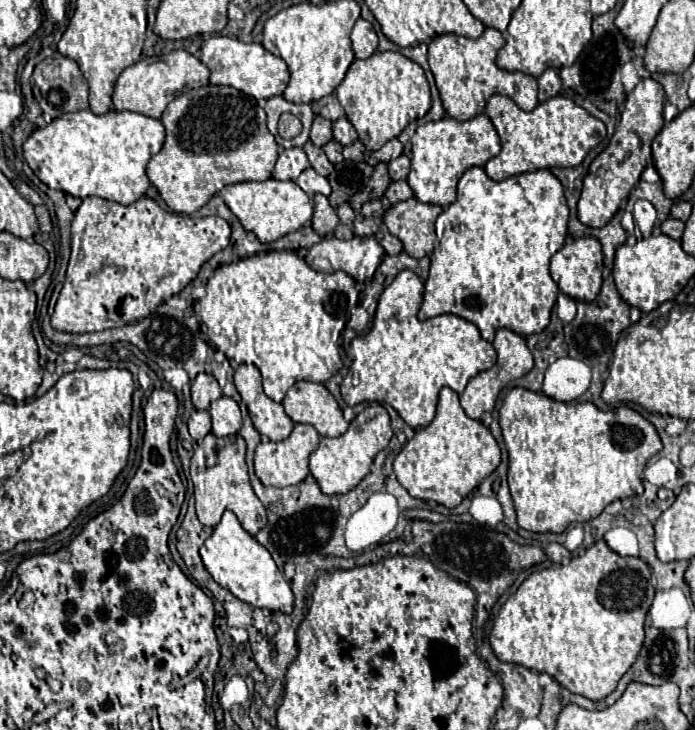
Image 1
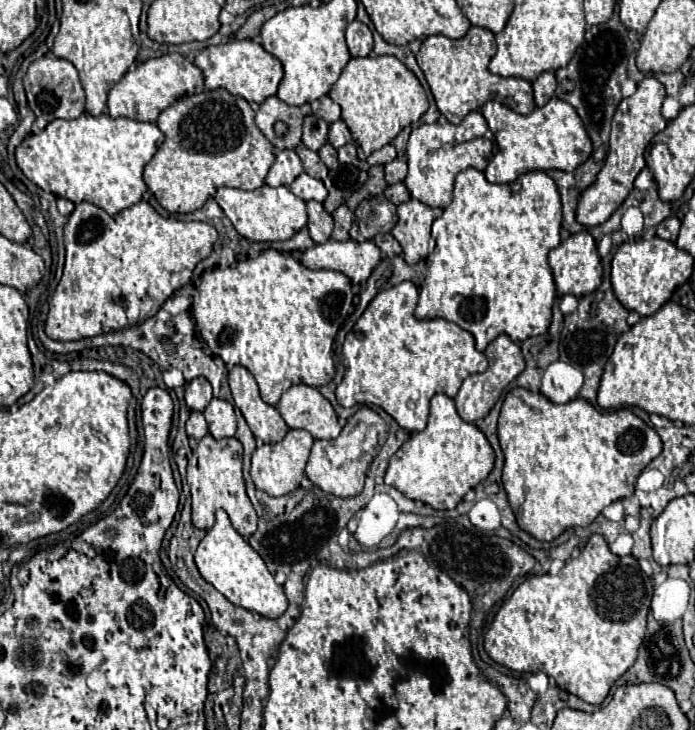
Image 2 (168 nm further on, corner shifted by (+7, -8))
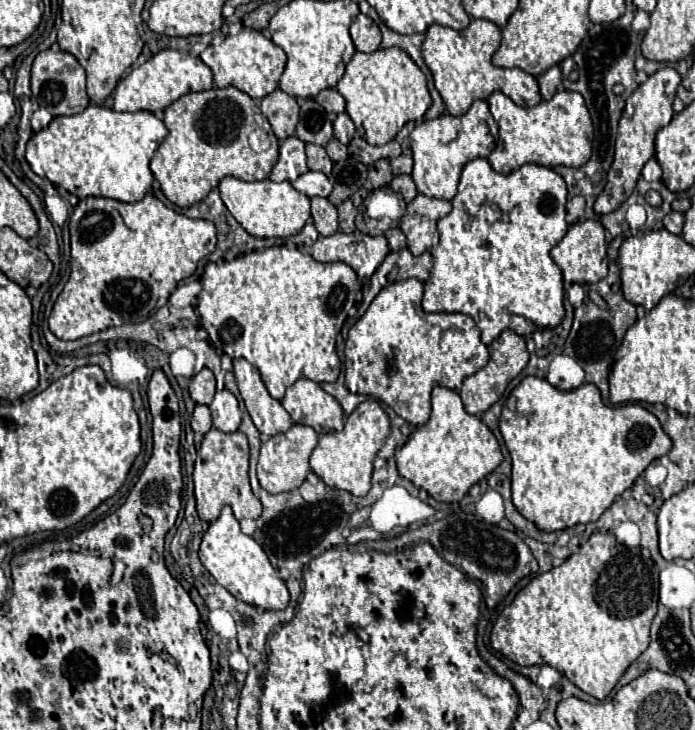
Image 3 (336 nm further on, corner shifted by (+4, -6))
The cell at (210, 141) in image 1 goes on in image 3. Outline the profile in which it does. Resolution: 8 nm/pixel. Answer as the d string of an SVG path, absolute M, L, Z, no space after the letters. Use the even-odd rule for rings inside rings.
M214 86L178 98L164 110L164 124L170 134L154 152L150 170L160 182L164 196L180 208L204 200L226 176L246 182L266 180L278 158L278 140L268 120L262 118L248 94L232 86ZM254 130L264 130L265 137L263 134L254 136Z

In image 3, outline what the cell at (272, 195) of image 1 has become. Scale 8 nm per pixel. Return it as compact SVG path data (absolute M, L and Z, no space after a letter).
M226 176L220 182L218 190L230 214L242 224L248 234L258 238L286 238L298 234L310 218L310 198L296 192L290 182L272 182L270 178L262 182L244 182Z

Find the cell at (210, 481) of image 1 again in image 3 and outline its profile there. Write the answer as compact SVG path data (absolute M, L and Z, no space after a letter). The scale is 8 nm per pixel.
M212 428L202 440L194 463L192 474L196 510L200 520L214 522L220 516L222 506L232 506L232 512L238 520L242 518L258 518L262 512L260 500L252 494L248 482L248 440L238 430L232 434L224 434Z

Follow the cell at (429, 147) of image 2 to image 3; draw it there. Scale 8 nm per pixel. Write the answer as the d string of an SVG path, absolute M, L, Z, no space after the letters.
M476 100L470 110L464 116L450 116L450 114L442 114L434 120L422 122L420 126L416 126L410 132L410 146L414 152L414 170L412 170L412 180L418 188L420 194L430 196L430 198L440 198L440 200L452 200L456 194L456 186L462 174L462 168L466 166L466 162L474 160L474 158L486 158L492 150L494 150L494 136L492 130L496 130L496 122L488 110L488 104L484 100Z

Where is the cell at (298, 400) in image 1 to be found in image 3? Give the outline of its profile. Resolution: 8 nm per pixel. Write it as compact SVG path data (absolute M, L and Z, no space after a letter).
M308 378L296 380L286 390L282 406L292 416L294 424L306 424L318 434L340 432L344 428L344 412L336 398Z

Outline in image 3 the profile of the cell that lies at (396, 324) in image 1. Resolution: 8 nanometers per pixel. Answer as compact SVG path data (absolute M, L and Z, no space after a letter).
M408 278L380 290L364 316L350 328L345 342L345 385L352 394L366 394L384 400L400 418L412 426L422 426L430 418L430 392L434 386L460 390L462 380L488 364L488 348L480 340L480 330L466 314L426 314L420 306L422 282Z

